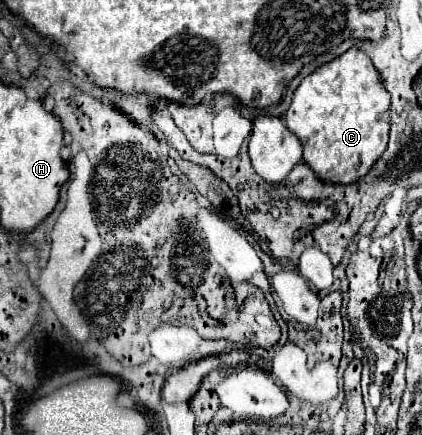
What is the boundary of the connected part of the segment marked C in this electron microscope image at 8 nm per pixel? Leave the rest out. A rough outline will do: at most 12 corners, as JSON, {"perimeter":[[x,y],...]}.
{"perimeter":[[352,47],[302,79],[284,121],[318,179],[388,145],[390,93]]}

